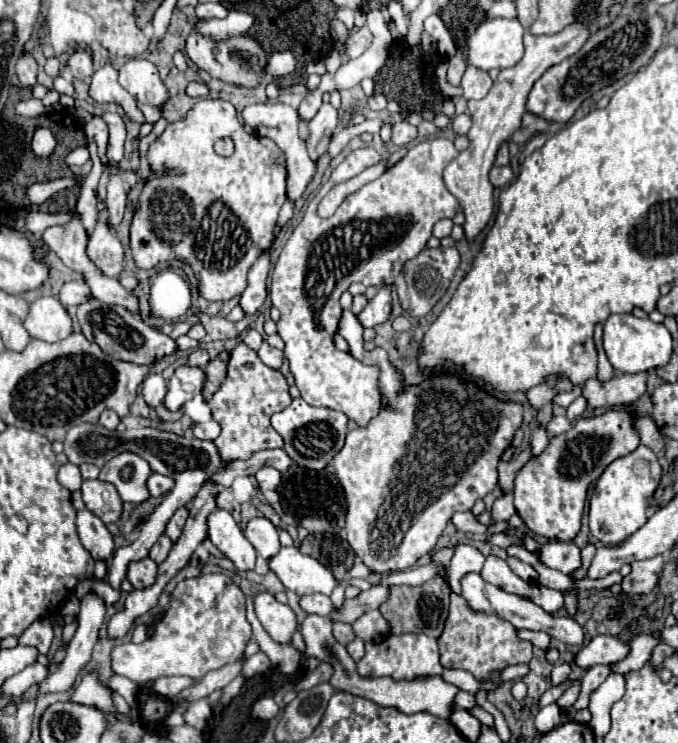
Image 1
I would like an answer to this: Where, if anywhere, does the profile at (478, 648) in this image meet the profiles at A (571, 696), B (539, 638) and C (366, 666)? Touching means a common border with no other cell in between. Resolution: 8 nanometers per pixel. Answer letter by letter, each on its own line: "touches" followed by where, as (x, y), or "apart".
A: apart
B: touches (524, 639)
C: touches (462, 668)

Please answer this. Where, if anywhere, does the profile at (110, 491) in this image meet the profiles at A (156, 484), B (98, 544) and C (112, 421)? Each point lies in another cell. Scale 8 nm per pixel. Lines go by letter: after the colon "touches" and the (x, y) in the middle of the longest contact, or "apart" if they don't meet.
A: apart
B: touches (96, 515)
C: apart

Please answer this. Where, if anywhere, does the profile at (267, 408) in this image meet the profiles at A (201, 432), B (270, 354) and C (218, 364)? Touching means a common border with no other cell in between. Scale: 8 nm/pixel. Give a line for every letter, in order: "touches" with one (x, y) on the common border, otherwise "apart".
A: touches (220, 428)
B: touches (263, 362)
C: touches (224, 377)

